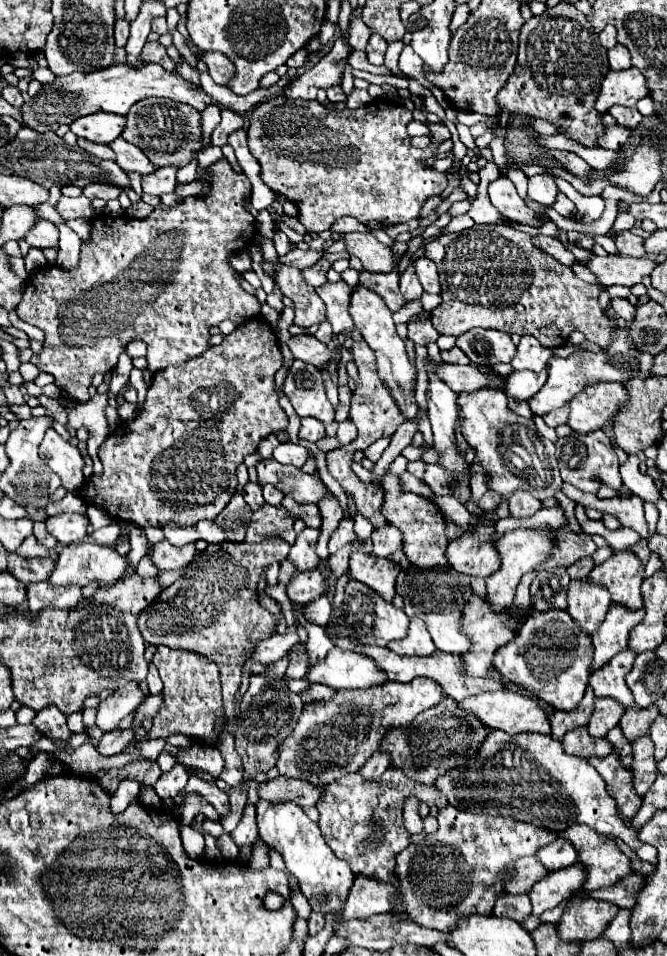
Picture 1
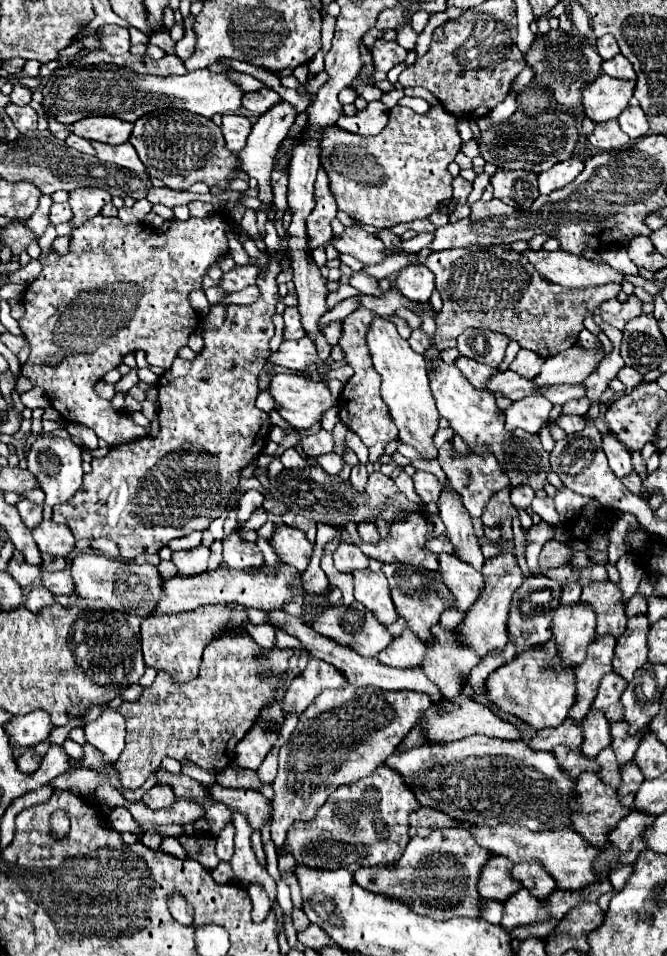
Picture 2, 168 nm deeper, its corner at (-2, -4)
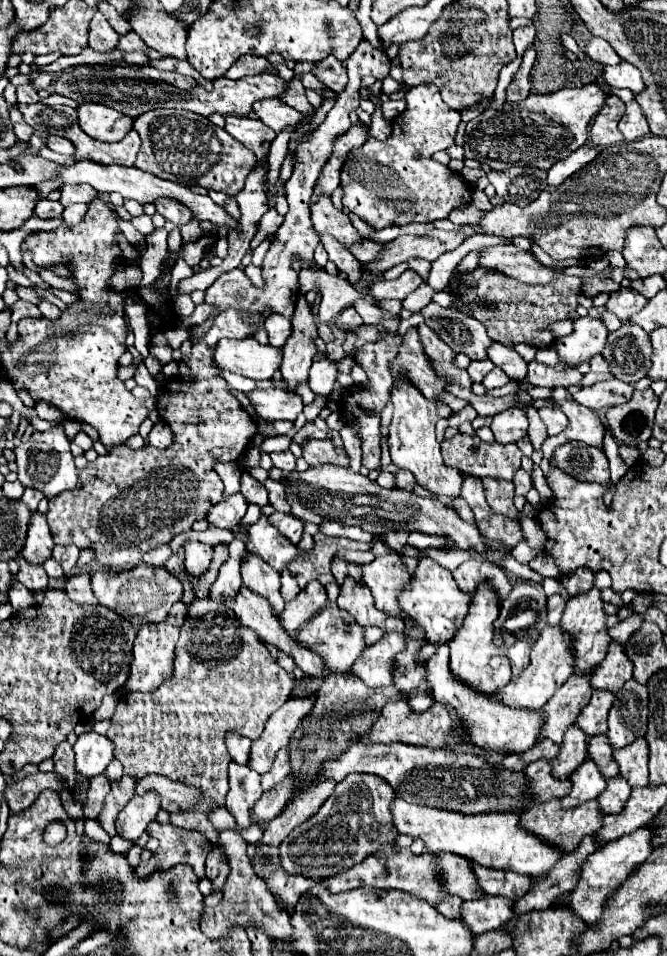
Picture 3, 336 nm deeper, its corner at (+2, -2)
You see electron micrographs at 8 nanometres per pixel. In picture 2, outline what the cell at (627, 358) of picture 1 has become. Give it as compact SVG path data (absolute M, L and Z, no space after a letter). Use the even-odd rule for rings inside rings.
M542 395L524 397L520 401L514 401L504 411L504 417L506 417L504 427L510 433L514 429L524 429L526 433L538 433L540 427L546 423L550 409L552 409L552 403Z

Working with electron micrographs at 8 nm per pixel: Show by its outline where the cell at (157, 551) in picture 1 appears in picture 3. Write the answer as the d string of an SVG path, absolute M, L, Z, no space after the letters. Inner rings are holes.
M188 541L184 545L184 567L188 575L202 575L212 561L212 547L200 541Z

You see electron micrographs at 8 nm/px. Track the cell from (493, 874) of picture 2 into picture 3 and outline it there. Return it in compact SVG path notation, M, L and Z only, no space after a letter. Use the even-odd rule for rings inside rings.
M436 853L440 861L440 871L446 877L446 891L450 895L458 895L464 901L484 897L480 889L476 889L476 875L472 873L472 861L466 857L456 857L454 853Z

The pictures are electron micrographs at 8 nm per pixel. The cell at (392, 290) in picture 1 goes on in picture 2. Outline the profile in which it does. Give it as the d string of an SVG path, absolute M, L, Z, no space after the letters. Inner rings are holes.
M358 271L350 277L350 285L354 289L358 289L360 293L366 293L366 295L378 297L382 293L382 291L378 291L378 279L374 279L374 277L370 277L368 273L362 273L362 271Z

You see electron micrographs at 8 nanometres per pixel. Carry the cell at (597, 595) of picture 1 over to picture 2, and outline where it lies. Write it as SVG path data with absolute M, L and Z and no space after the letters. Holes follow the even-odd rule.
M584 603L572 607L562 605L554 611L550 631L562 667L576 667L584 661L586 649L596 637L596 615L592 615L592 607L584 607Z

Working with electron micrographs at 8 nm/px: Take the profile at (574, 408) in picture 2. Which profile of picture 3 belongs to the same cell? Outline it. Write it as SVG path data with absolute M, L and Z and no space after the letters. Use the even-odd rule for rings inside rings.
M614 379L614 381L602 381L602 383L594 383L590 387L582 387L578 393L572 395L572 399L588 409L598 411L602 407L606 409L606 407L626 403L632 397L632 389L634 389L634 385Z

